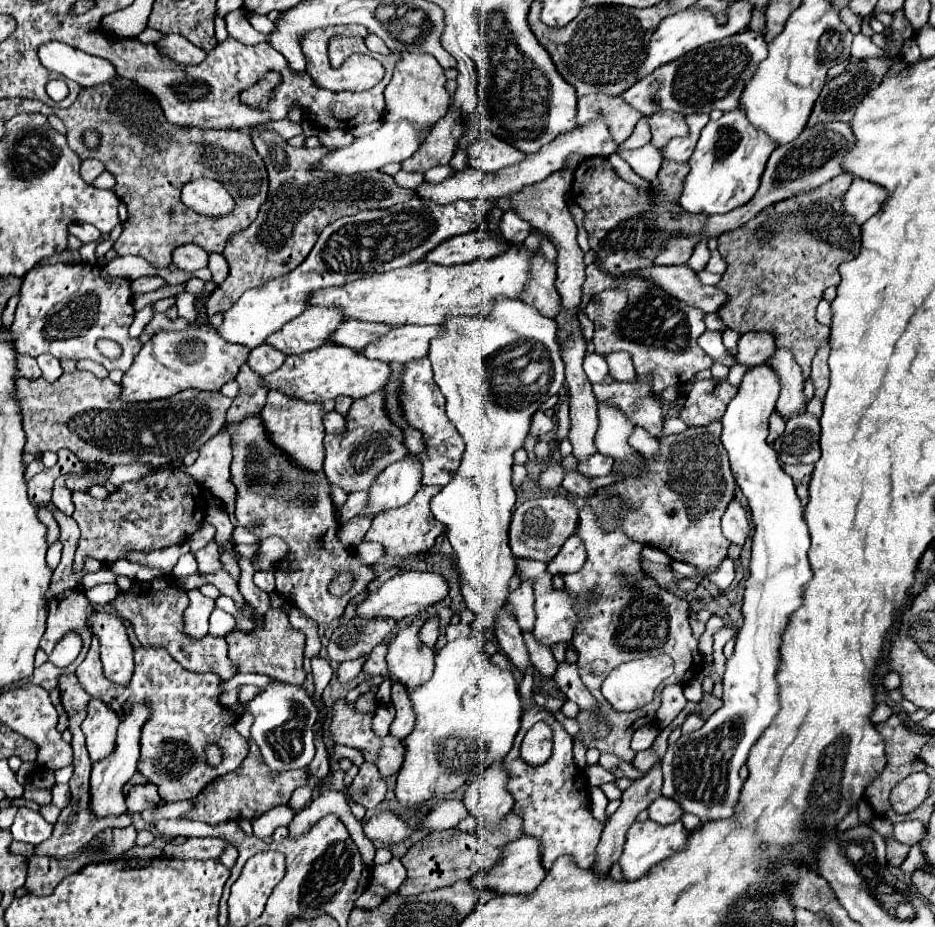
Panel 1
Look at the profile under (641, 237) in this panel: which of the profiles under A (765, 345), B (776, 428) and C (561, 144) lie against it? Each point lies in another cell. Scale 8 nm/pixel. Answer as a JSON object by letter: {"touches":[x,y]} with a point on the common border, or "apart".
{"A":"apart","B":"apart","C":{"touches":[593,156]}}

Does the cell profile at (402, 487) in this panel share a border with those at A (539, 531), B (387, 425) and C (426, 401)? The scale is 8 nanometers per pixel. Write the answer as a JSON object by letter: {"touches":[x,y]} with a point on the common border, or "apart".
{"A":"apart","B":{"touches":[386,467]},"C":{"touches":[422,469]}}

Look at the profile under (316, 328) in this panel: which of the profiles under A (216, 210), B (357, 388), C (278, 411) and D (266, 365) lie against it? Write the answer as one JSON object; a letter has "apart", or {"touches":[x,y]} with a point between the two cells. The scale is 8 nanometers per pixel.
{"A":"apart","B":{"touches":[307,350]},"C":"apart","D":{"touches":[276,348]}}

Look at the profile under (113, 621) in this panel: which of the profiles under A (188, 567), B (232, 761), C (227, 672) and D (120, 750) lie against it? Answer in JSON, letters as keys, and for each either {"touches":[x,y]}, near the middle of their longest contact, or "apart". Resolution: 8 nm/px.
{"A":"apart","B":{"touches":[102,665]},"C":{"touches":[115,614]},"D":"apart"}

